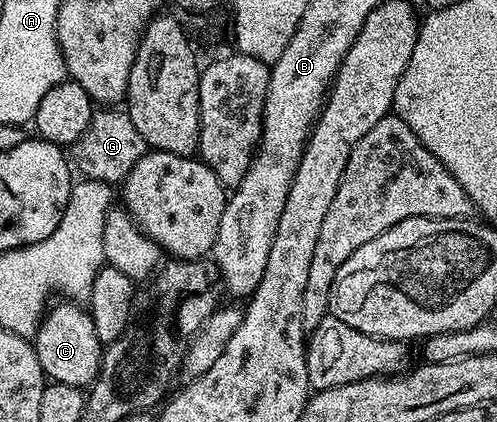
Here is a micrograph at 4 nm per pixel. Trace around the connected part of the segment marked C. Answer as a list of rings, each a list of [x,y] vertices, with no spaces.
[[[76,302],[60,303],[64,304],[53,303],[45,311],[44,318],[36,329],[34,347],[38,354],[38,362],[51,383],[84,390],[100,373],[102,345],[98,334],[94,334],[94,322],[87,311]]]

